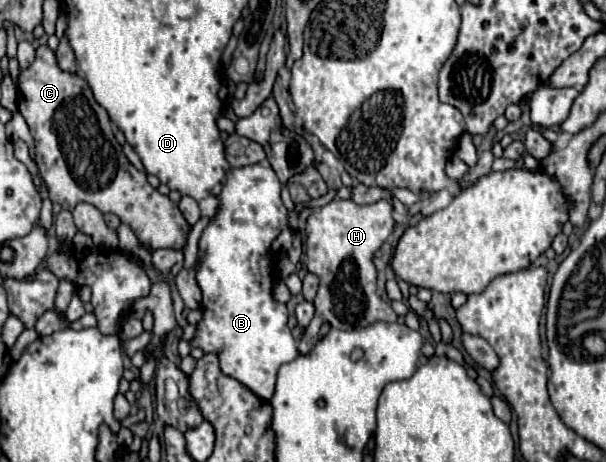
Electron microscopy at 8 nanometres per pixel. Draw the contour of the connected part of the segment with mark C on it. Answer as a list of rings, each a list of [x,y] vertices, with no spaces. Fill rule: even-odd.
[[[46,45],[36,49],[36,61],[18,75],[18,89],[20,89],[20,107],[18,111],[26,119],[30,133],[34,137],[36,147],[36,163],[40,169],[40,175],[48,187],[50,201],[60,203],[62,209],[72,211],[78,203],[90,203],[102,213],[114,213],[120,217],[122,223],[130,225],[136,237],[142,245],[150,249],[164,249],[164,247],[176,247],[182,249],[188,237],[188,223],[182,217],[176,203],[172,203],[168,197],[160,195],[156,189],[150,187],[146,181],[146,173],[138,171],[124,155],[120,143],[116,141],[112,133],[112,123],[104,107],[100,107],[88,89],[86,81],[80,75],[70,75],[58,69],[56,55]]]

